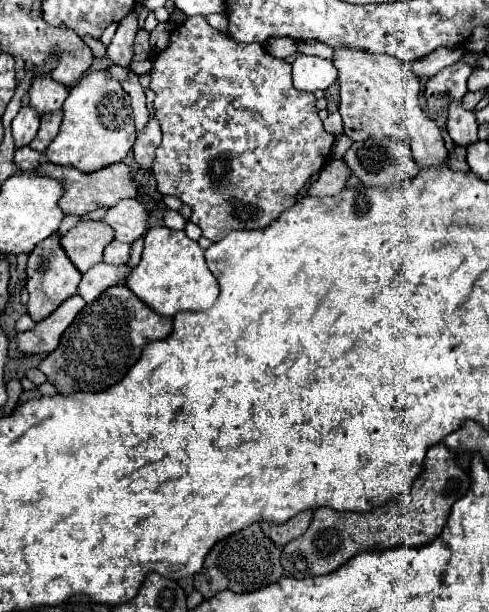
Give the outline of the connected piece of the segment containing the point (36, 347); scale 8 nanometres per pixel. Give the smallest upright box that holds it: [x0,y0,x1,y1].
[17,294,85,356]

